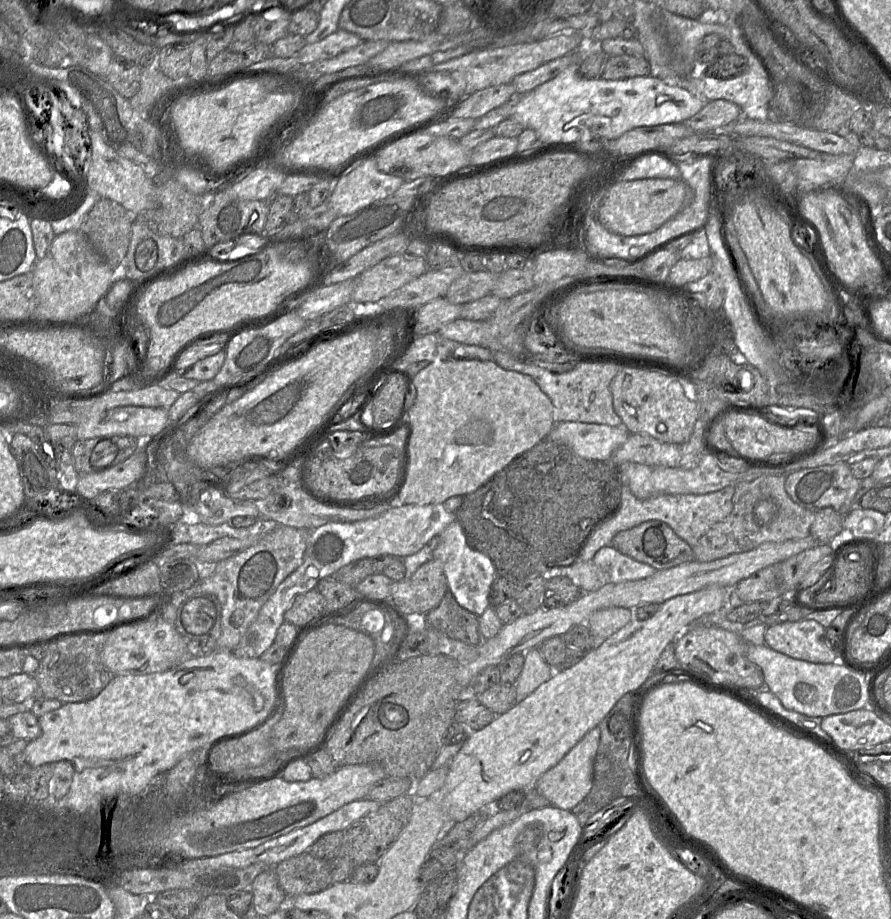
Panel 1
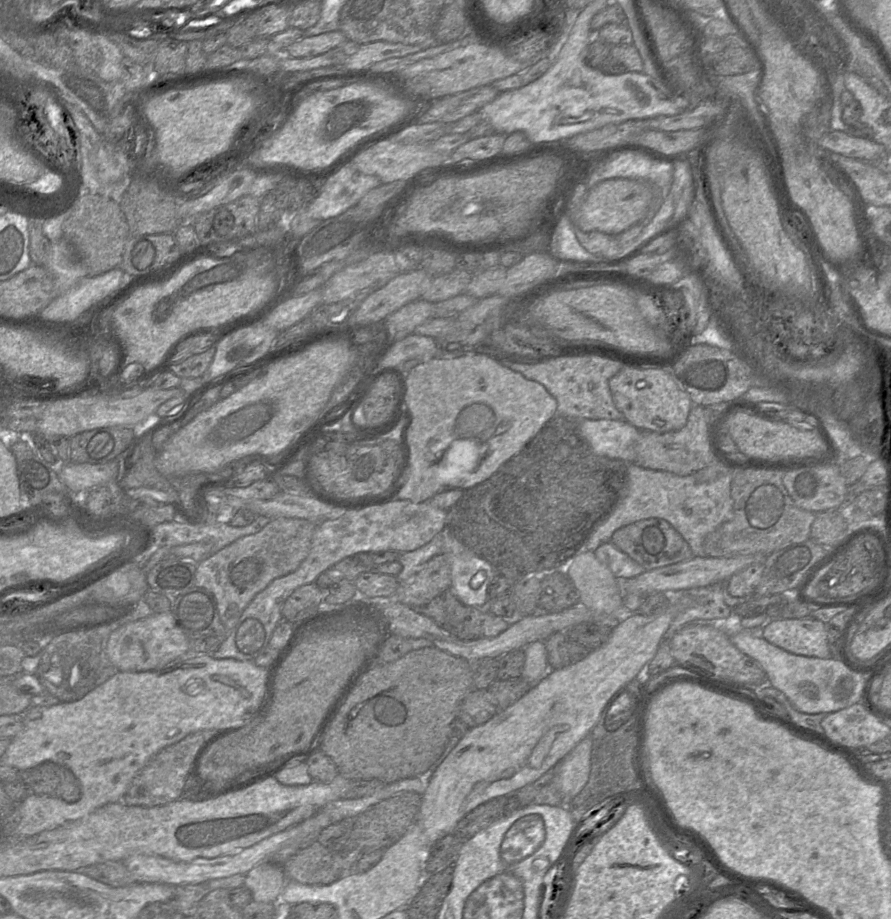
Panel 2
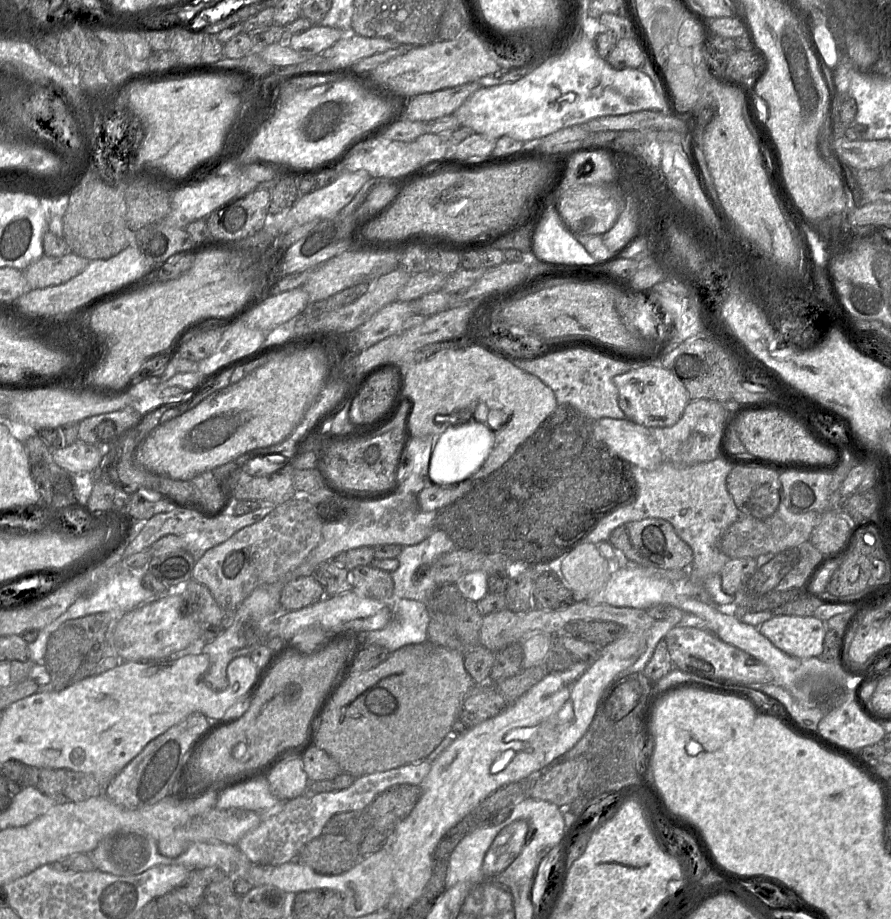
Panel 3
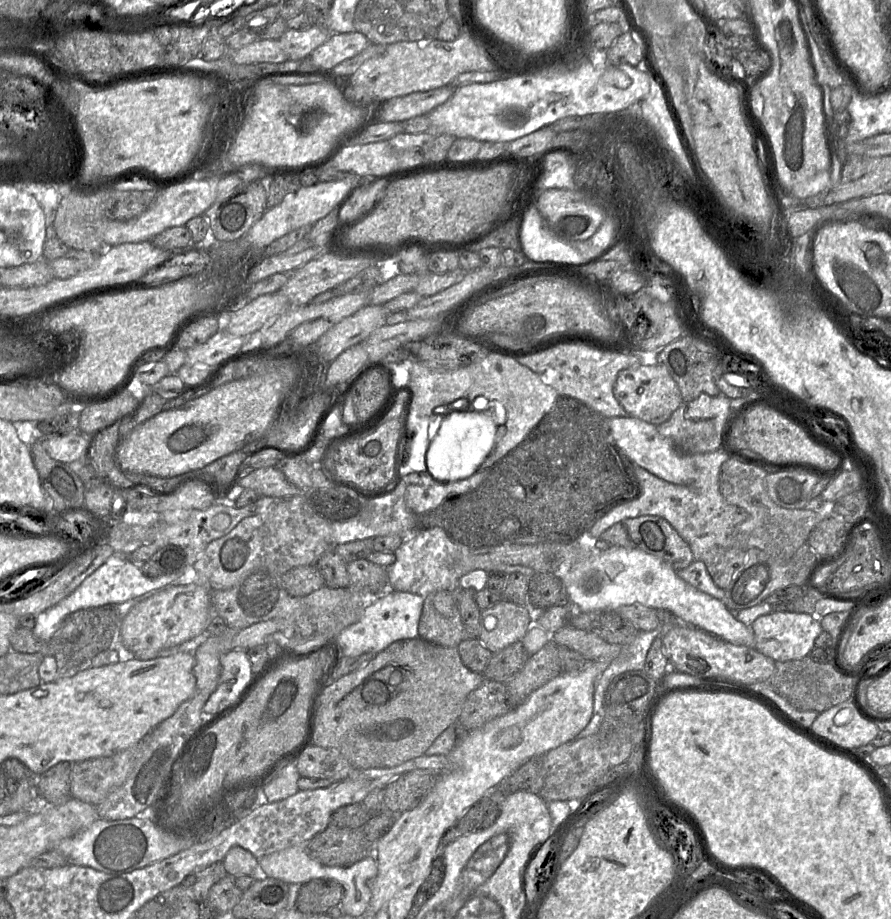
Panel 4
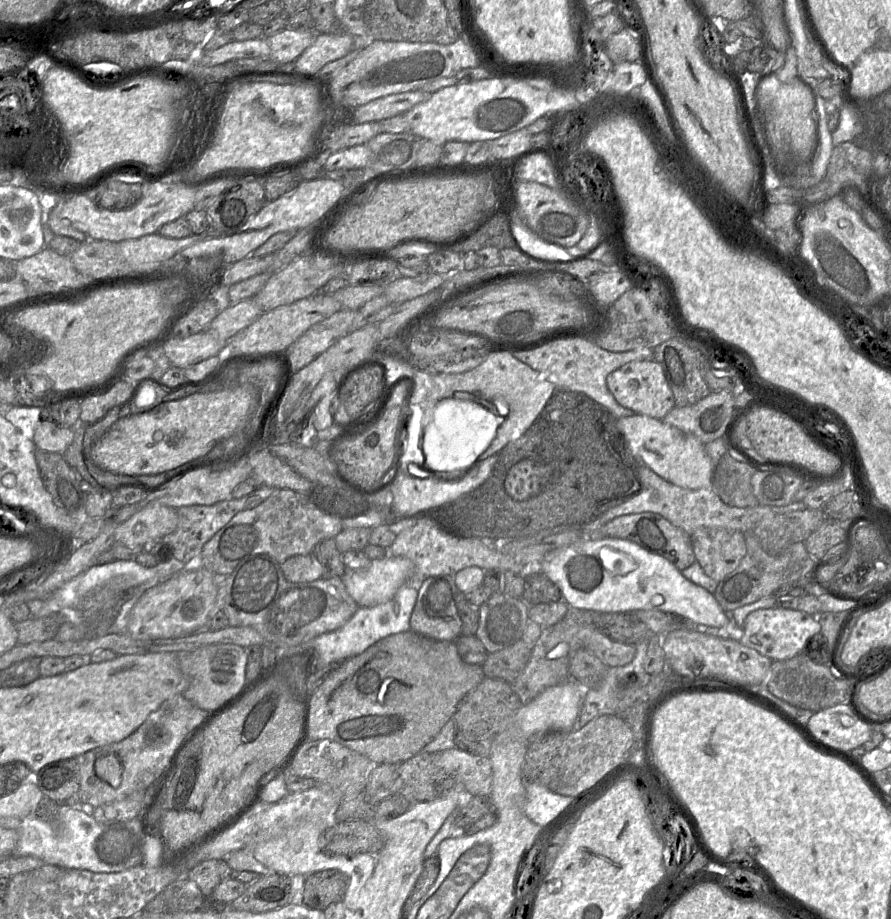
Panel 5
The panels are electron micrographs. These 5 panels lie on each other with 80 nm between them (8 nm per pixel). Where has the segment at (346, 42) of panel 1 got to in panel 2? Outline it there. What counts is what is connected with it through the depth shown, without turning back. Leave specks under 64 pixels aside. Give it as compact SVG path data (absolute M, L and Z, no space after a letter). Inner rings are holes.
M340 31L326 32L314 36L305 36L286 48L286 53L293 58L310 58L324 54L348 41Z

